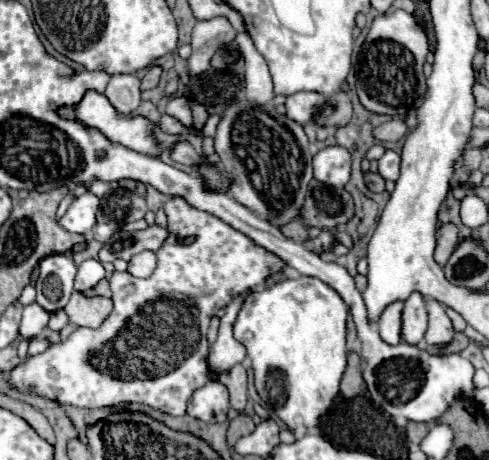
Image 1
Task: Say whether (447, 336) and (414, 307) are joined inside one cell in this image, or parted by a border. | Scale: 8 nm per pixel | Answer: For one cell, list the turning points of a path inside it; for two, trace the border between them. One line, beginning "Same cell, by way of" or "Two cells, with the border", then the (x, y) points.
Two cells, with the border (423, 342), (428, 327), (427, 304), (425, 303), (426, 298)

